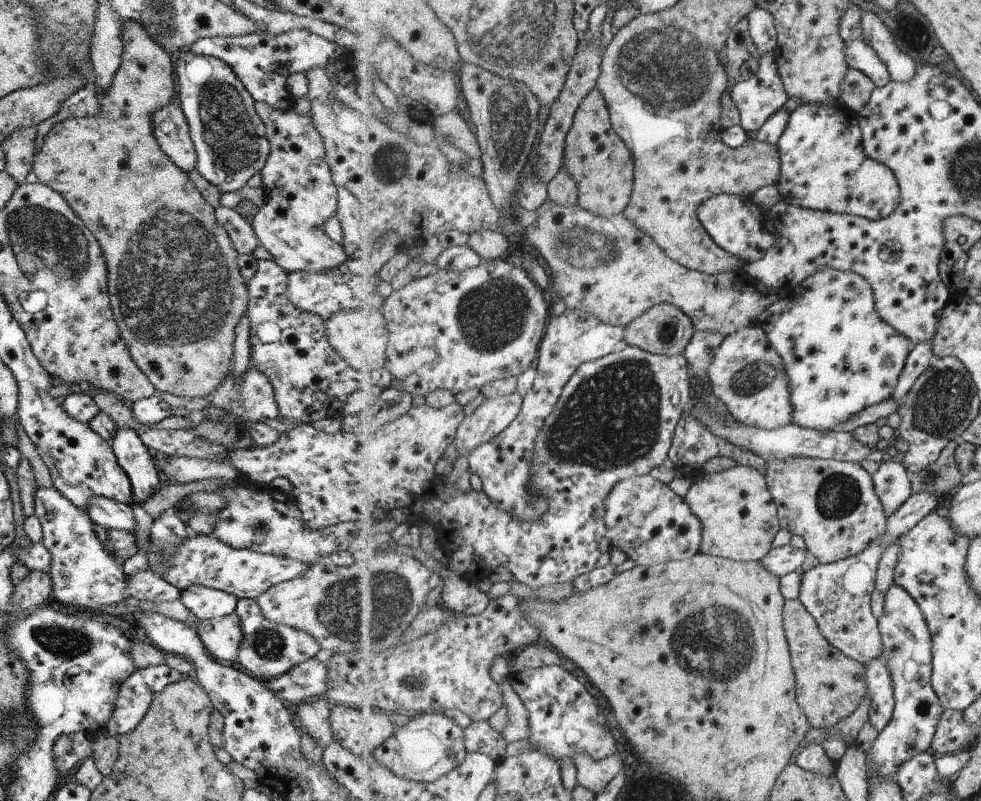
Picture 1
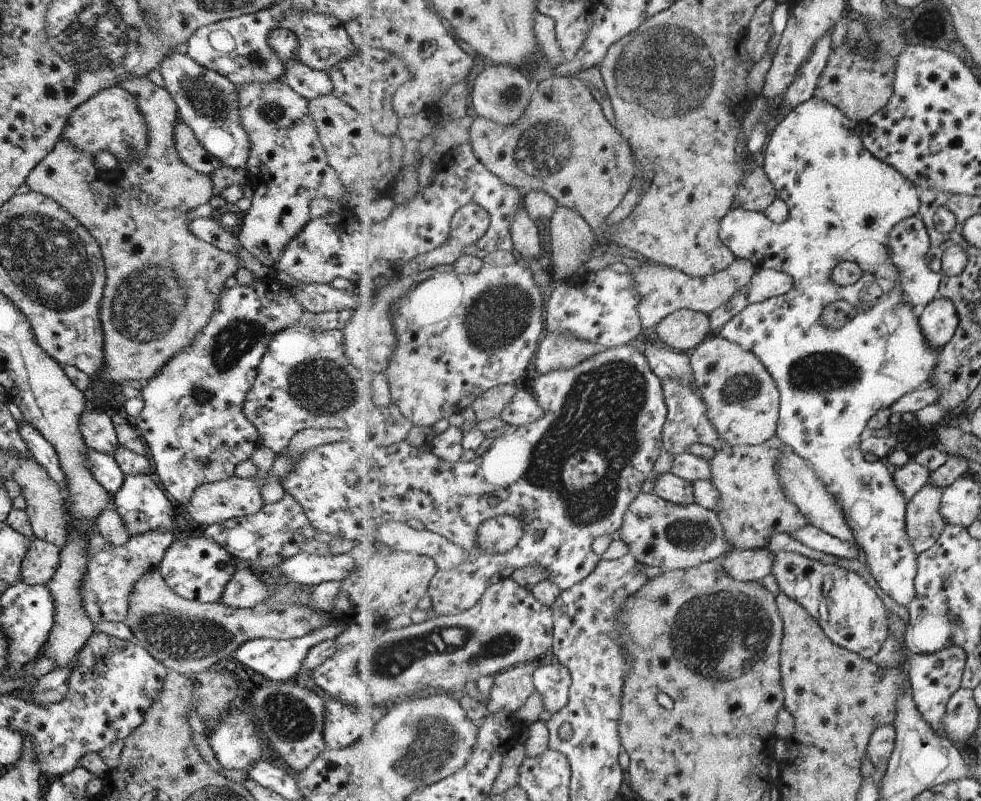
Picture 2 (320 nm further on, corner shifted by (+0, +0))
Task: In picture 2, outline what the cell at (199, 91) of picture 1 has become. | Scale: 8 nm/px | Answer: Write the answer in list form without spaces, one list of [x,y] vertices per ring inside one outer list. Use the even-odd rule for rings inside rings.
[[[183,49],[170,51],[158,68],[164,89],[175,103],[178,118],[182,120],[201,143],[201,146],[218,163],[226,167],[243,170],[244,173],[250,142],[240,126],[237,93],[223,75],[207,70],[191,60]]]

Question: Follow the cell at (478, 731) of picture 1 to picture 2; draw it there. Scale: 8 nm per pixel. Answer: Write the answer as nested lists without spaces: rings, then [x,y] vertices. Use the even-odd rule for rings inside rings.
[[[539,661],[519,663],[504,671],[498,672],[497,678],[490,690],[487,714],[500,710],[515,712],[525,706],[525,703],[535,692],[535,671],[542,665]]]

